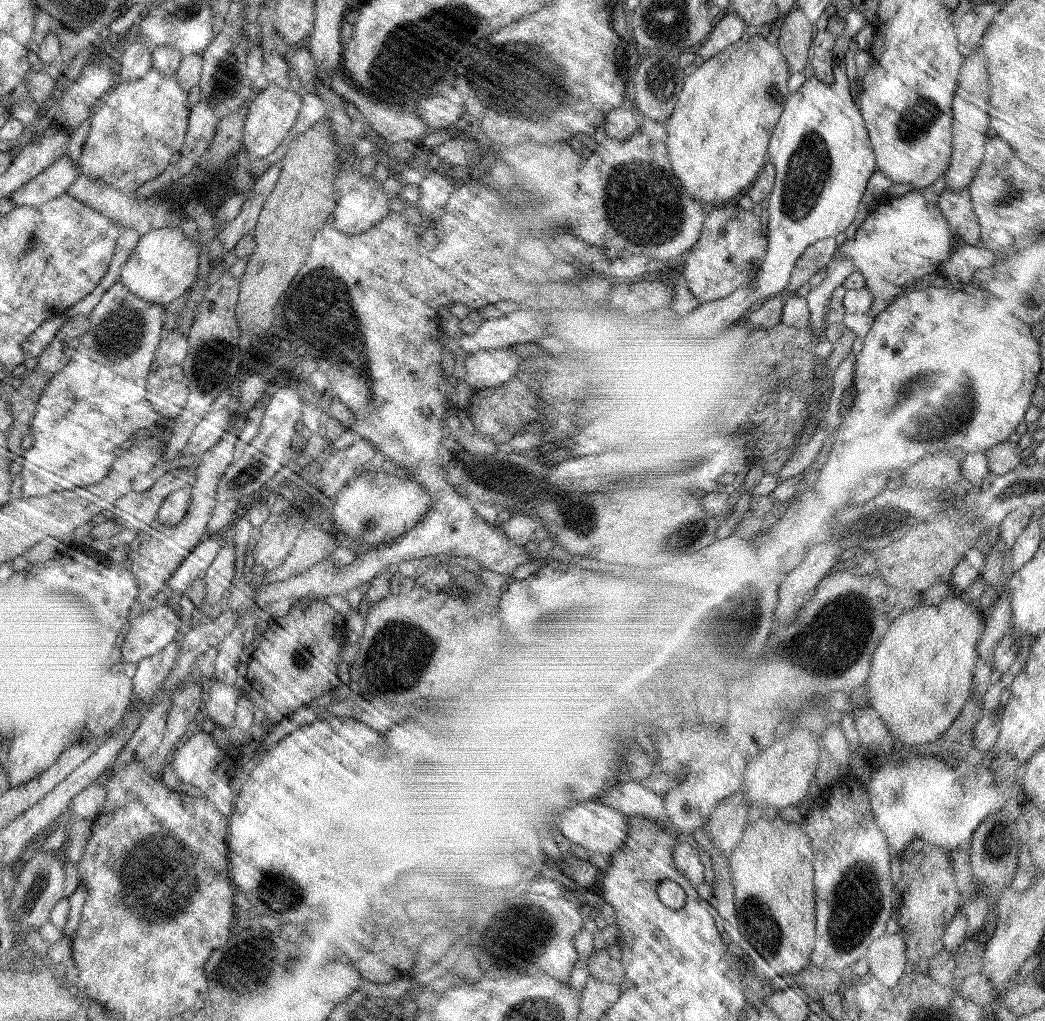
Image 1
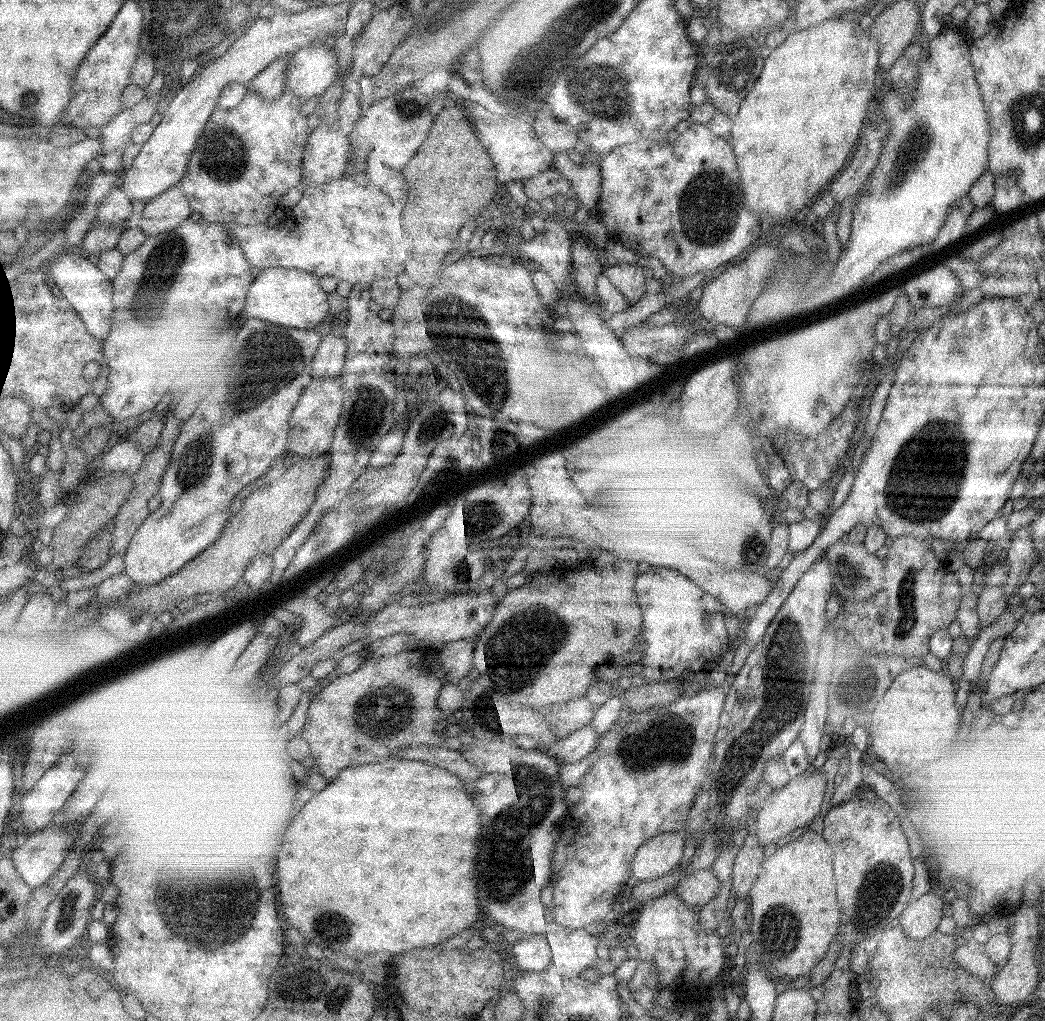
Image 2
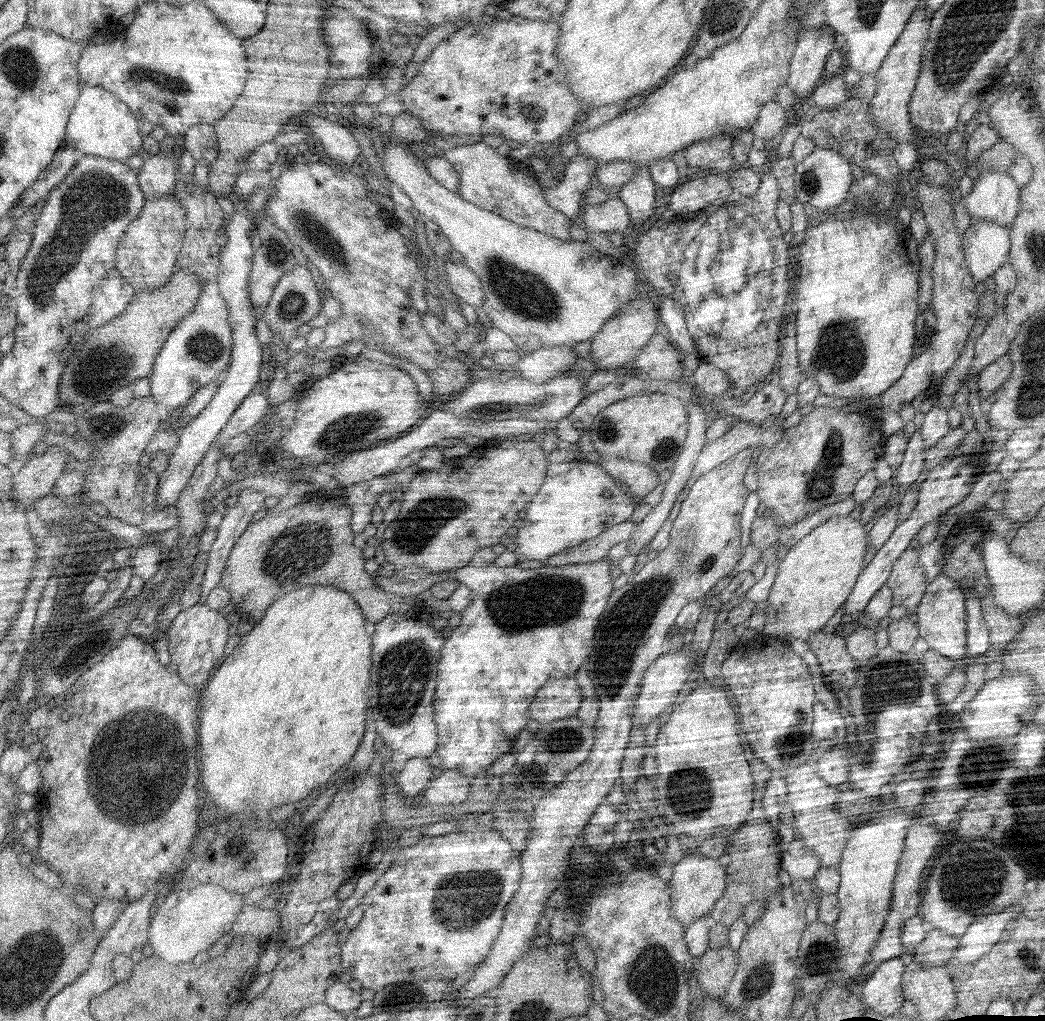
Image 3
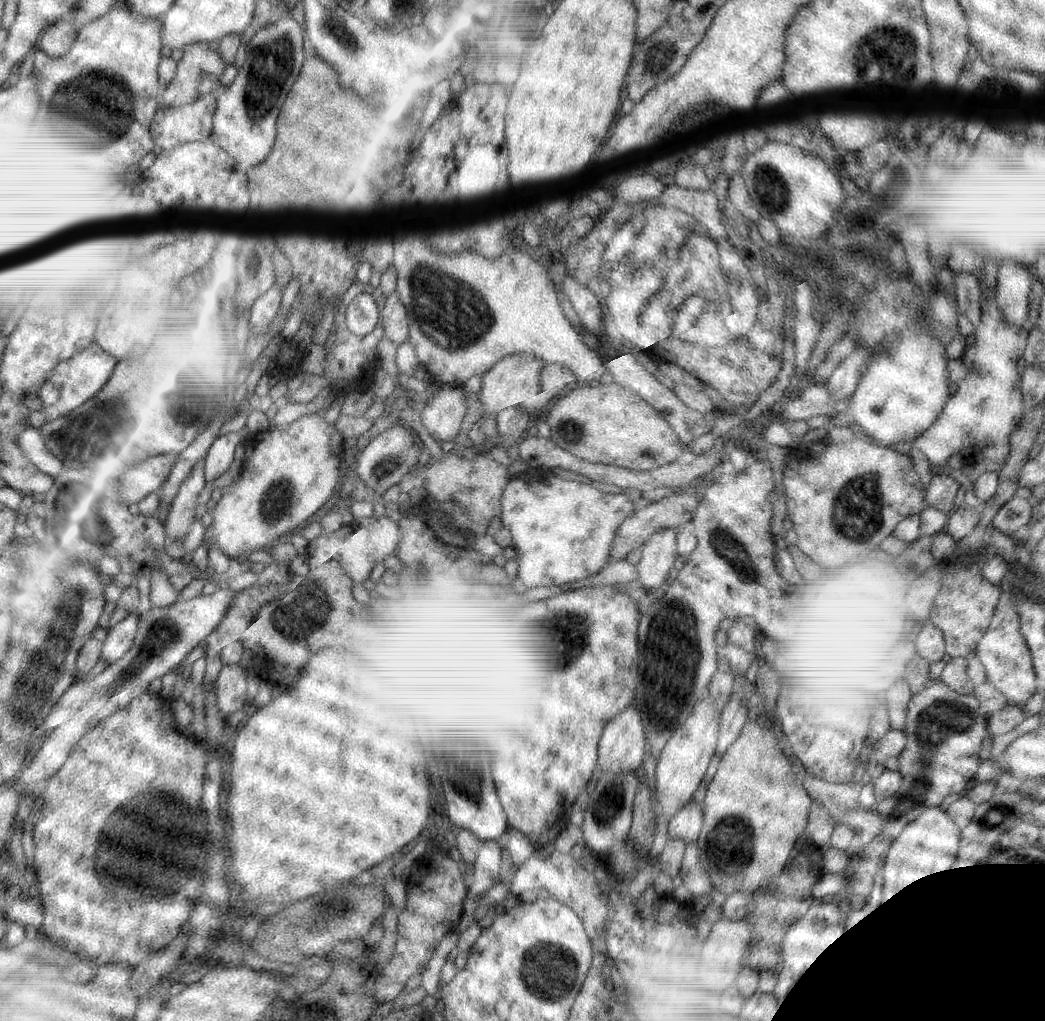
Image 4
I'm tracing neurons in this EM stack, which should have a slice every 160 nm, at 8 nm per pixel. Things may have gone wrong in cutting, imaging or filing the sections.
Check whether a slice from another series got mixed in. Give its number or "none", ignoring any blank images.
none

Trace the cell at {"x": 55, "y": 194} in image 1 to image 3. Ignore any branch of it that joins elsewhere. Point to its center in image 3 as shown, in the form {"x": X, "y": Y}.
{"x": 15, "y": 18}

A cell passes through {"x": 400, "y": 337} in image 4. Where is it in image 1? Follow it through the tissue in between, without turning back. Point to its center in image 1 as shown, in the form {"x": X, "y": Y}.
{"x": 486, "y": 369}

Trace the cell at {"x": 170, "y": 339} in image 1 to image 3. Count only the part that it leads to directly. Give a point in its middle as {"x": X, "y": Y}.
{"x": 160, "y": 177}

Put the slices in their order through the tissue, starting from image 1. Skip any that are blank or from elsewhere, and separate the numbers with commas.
1, 2, 3, 4

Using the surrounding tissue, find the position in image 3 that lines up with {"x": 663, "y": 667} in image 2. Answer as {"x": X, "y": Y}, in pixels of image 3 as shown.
{"x": 557, "y": 540}

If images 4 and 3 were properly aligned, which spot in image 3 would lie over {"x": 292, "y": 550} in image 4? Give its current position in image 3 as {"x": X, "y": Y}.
{"x": 323, "y": 487}

